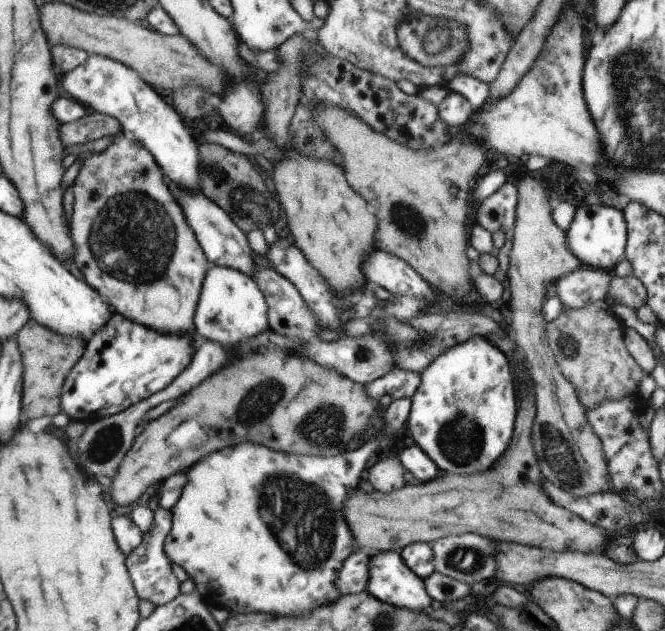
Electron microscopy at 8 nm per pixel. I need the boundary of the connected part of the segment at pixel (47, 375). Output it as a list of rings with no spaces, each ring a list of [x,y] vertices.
[[[33,318],[19,332],[17,338],[24,362],[23,412],[29,418],[57,416],[62,412],[63,385],[71,370],[82,358],[82,355],[85,355],[86,341],[79,336],[63,336],[53,332],[53,330],[37,324]]]

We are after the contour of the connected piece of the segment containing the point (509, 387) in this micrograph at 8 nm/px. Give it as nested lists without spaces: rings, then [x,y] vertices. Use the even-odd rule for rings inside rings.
[[[472,336],[441,352],[419,373],[419,386],[410,398],[410,411],[404,424],[411,432],[411,442],[417,445],[434,462],[439,470],[453,474],[469,474],[488,470],[501,458],[511,440],[515,422],[515,390],[507,358],[491,346],[487,339]]]

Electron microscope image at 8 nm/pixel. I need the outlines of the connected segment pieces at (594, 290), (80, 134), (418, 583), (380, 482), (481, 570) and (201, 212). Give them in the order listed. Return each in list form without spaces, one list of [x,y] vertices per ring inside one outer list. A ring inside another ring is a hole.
[[[581,265],[554,280],[555,294],[565,308],[579,309],[585,304],[601,302],[610,280],[610,271]]]
[[[89,111],[81,120],[65,123],[59,128],[61,140],[65,146],[83,144],[103,136],[119,135],[123,132],[120,120],[109,114]]]
[[[389,550],[370,553],[367,570],[369,570],[369,576],[367,576],[366,591],[377,600],[394,605],[395,608],[411,610],[411,612],[430,610],[430,603],[433,600],[427,596],[425,581],[422,577],[415,576],[414,571],[398,553]]]
[[[389,456],[389,458],[379,460],[377,464],[373,464],[367,470],[367,474],[369,474],[367,481],[371,483],[375,491],[388,493],[401,488],[406,483],[403,480],[404,472],[399,462],[400,460],[397,460],[397,458]]]
[[[465,533],[457,536],[447,536],[428,543],[432,550],[432,563],[434,570],[443,576],[452,578],[457,582],[468,584],[470,587],[481,580],[489,581],[495,574],[495,541],[475,533]]]
[[[179,192],[179,204],[183,204],[183,212],[187,212],[187,224],[191,224],[191,228],[195,228],[195,232],[199,232],[199,244],[209,264],[233,268],[253,277],[255,264],[251,258],[251,250],[247,245],[246,234],[235,226],[226,212],[221,212],[211,200],[207,200],[201,194]]]

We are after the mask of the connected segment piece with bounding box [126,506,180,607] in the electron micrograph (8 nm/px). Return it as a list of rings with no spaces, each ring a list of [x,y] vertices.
[[[155,508],[153,511],[153,524],[147,532],[142,533],[142,539],[137,548],[131,550],[131,554],[126,556],[127,566],[130,569],[131,580],[134,591],[138,593],[138,600],[151,602],[154,607],[164,605],[173,600],[179,594],[179,580],[175,578],[170,570],[170,559],[166,556],[162,548],[166,536],[170,534],[173,514],[170,509]]]

